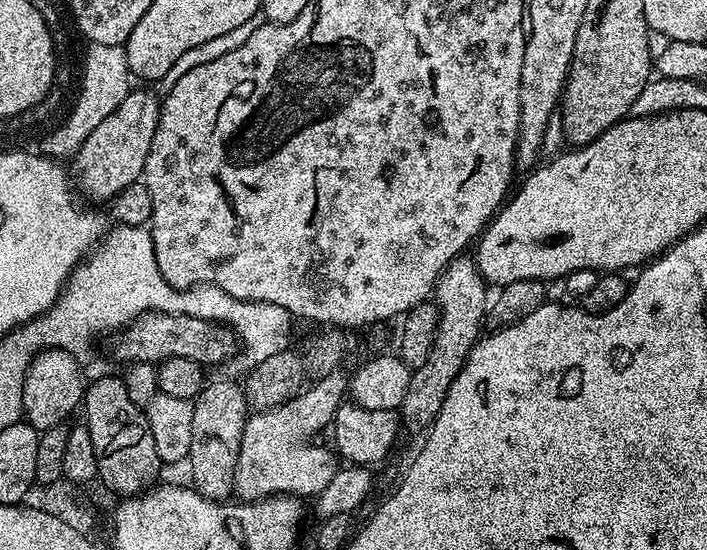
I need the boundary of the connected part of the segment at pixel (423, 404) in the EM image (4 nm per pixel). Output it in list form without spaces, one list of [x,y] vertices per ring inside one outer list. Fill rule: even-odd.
[[[461,254],[444,267],[444,273],[436,279],[434,303],[440,312],[434,342],[430,354],[422,366],[414,369],[406,398],[400,403],[398,412],[403,423],[414,431],[423,433],[435,421],[442,410],[442,402],[450,390],[452,380],[464,369],[468,355],[476,341],[481,339],[484,324],[484,307],[488,301],[490,288],[480,268],[471,255]],[[404,415],[404,416],[403,416]],[[408,423],[408,424],[407,424]]]

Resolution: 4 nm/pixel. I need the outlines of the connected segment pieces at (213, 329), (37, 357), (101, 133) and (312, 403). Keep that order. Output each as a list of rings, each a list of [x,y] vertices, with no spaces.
[[[149,310],[139,313],[124,331],[119,333],[121,336],[112,344],[113,358],[121,360],[121,365],[124,366],[159,365],[161,360],[170,358],[190,358],[202,366],[224,364],[228,360],[228,355],[238,348],[238,337],[227,324],[220,324],[216,320],[194,318],[177,312]]]
[[[51,347],[43,349],[31,357],[28,373],[22,386],[23,419],[43,430],[56,425],[63,425],[72,411],[81,407],[86,379],[80,369],[81,361],[65,348]]]
[[[132,90],[110,118],[98,122],[98,126],[90,130],[74,157],[78,178],[90,197],[112,200],[143,177],[146,154],[150,154],[150,142],[154,142],[159,117],[158,96]]]
[[[333,370],[321,375],[317,379],[321,380],[313,388],[306,389],[304,393],[301,391],[299,394],[293,395],[291,400],[279,404],[276,408],[271,408],[265,412],[252,412],[249,415],[248,421],[244,424],[242,446],[236,467],[234,492],[241,501],[267,500],[270,496],[294,496],[297,498],[309,496],[309,498],[315,498],[319,496],[322,490],[326,490],[326,486],[330,486],[330,478],[334,478],[338,467],[337,461],[332,461],[333,453],[331,451],[328,453],[326,449],[311,444],[308,439],[318,435],[323,428],[325,431],[331,425],[336,409],[345,403],[346,393],[350,388],[350,380],[347,375],[343,376],[342,373],[343,371]]]

